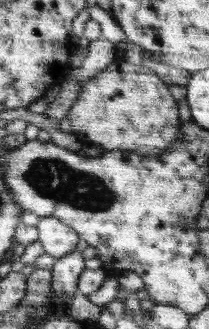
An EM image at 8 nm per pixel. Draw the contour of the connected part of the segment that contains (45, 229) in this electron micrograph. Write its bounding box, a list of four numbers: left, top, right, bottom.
[35,216,77,260]

